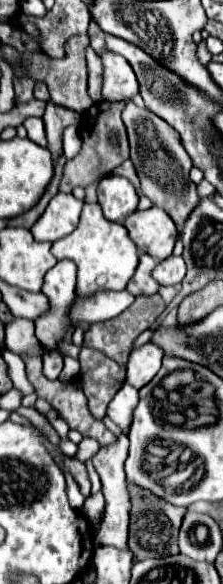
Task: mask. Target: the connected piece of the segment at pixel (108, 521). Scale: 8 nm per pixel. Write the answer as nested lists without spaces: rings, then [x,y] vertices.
[[[121,435],[115,445],[101,447],[97,455],[91,459],[93,467],[97,469],[101,483],[103,483],[103,495],[105,495],[105,513],[103,513],[103,523],[97,533],[97,541],[109,547],[117,549],[127,549],[127,527],[129,527],[129,509],[131,501],[127,497],[127,487],[125,487],[125,459],[127,459],[127,449],[129,449],[129,439]]]

